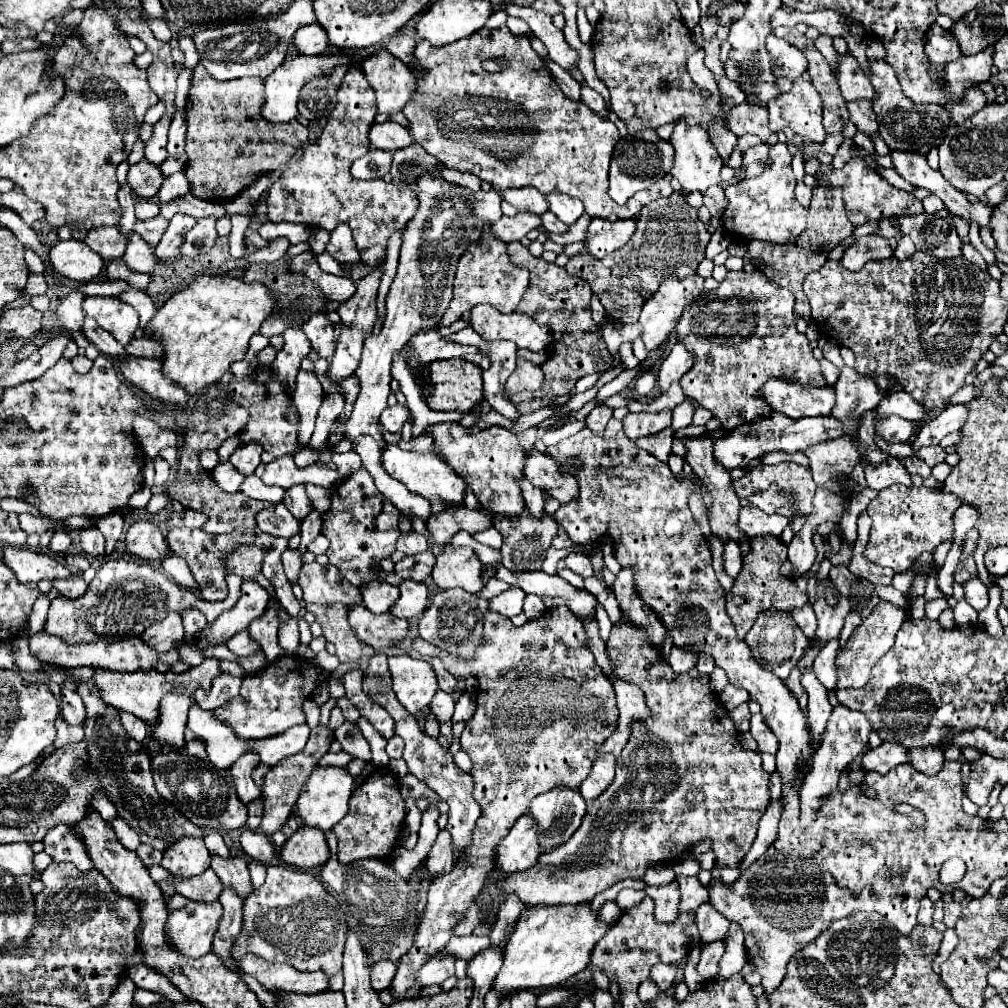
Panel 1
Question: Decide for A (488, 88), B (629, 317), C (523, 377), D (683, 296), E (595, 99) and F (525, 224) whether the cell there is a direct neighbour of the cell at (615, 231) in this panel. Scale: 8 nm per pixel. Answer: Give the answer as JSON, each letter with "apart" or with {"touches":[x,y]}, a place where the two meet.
{"A":{"touches":[611,220]},"B":{"touches":[616,249]},"C":"apart","D":"apart","E":"apart","F":"apart"}

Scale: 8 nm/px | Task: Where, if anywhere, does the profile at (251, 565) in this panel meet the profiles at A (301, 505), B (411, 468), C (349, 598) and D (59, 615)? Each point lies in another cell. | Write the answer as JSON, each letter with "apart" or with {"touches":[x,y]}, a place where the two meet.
{"A":"apart","B":"apart","C":"apart","D":{"touches":[235,575]}}

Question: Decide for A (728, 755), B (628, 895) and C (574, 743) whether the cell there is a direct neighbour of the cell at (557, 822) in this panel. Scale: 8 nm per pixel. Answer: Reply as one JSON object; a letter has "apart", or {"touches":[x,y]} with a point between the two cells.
{"A":{"touches":[573,832]},"B":"apart","C":{"touches":[547,790]}}

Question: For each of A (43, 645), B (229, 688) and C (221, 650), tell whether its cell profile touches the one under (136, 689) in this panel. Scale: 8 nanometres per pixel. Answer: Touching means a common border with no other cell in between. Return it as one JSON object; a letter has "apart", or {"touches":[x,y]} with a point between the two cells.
{"A":{"touches":[123,670]},"B":{"touches":[212,681]},"C":{"touches":[213,657]}}

